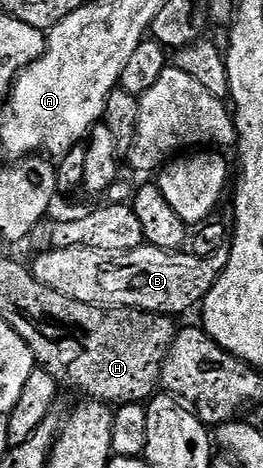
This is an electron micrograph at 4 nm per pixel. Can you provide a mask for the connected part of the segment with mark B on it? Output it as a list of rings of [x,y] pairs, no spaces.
[[[150,245],[128,251],[59,247],[47,249],[44,255],[37,256],[30,268],[41,285],[49,285],[49,289],[57,289],[57,293],[73,297],[73,301],[85,301],[85,305],[180,317],[202,304],[221,277],[230,256],[227,249],[209,257],[197,257],[183,249],[166,251]]]

